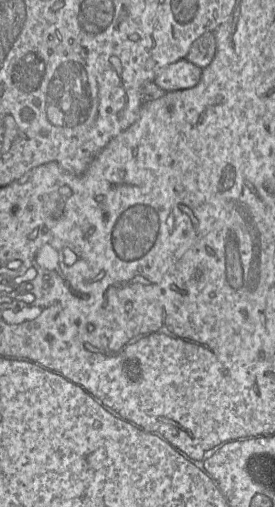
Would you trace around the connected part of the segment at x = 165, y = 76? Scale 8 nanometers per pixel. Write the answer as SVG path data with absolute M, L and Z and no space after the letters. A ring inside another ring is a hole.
M180 59L159 69L153 82L165 92L189 89L199 83L202 70L187 59Z

